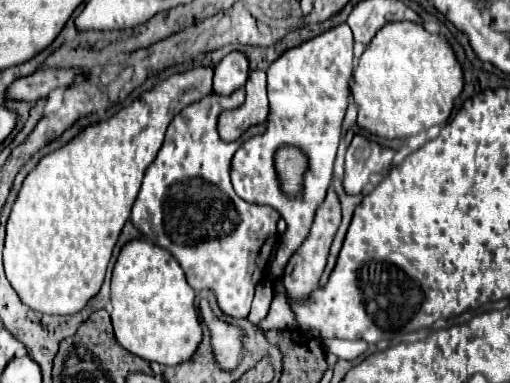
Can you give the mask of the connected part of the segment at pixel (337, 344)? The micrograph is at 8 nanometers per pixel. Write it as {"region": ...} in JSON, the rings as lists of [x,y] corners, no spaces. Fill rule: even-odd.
{"region":[[[323,338],[324,347],[327,347],[328,353],[338,355],[340,359],[354,359],[362,355],[368,349],[366,341],[346,341],[346,339]]]}

